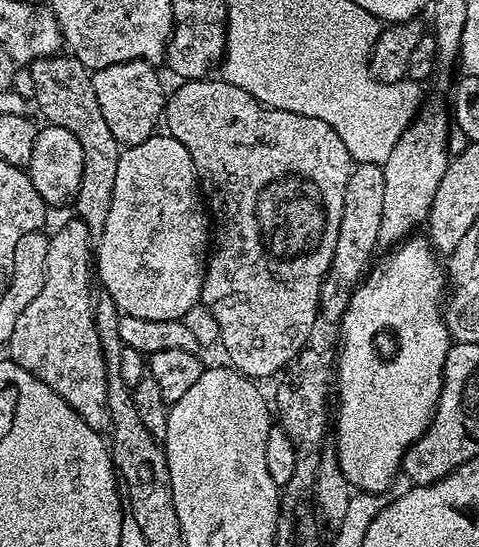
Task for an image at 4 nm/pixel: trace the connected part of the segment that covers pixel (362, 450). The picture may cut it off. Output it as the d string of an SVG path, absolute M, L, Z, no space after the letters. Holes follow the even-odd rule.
M411 236L398 243L389 251L390 254L378 267L375 265L363 277L362 281L354 287L354 295L350 298L348 308L342 313L340 319L340 327L342 326L342 351L338 350L336 354L336 390L338 386L338 419L336 417L332 422L332 434L338 442L339 464L346 475L348 482L355 491L366 491L368 493L384 493L391 489L390 485L394 477L399 477L402 468L402 457L406 455L408 447L419 438L424 431L430 426L430 419L434 416L434 410L438 407L438 398L442 395L442 373L444 372L444 362L448 356L452 345L452 339L446 320L444 317L444 291L448 286L448 278L444 273L444 266L440 261L439 255L436 253L429 241L422 236ZM390 329L394 333L394 338L398 341L398 351L391 358L381 358L378 350L374 347L374 341L378 338L381 330Z

